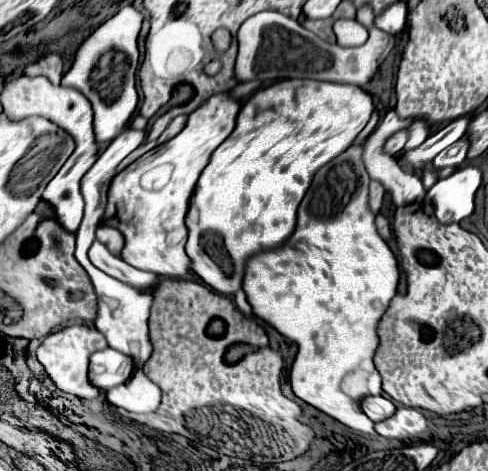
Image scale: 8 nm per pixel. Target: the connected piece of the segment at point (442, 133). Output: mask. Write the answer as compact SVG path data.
M460 117L460 119L450 121L448 125L444 125L444 127L438 129L436 133L432 133L418 149L406 153L408 163L412 163L414 169L422 169L422 165L424 165L426 161L432 161L442 149L450 147L450 145L456 143L460 137L464 137L466 127L468 127L468 121L470 121L468 117Z

